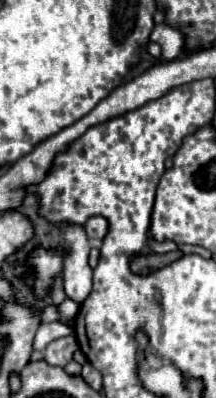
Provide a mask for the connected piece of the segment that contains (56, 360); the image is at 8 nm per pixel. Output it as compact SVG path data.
M65 336L65 338L59 338L59 340L53 340L47 348L45 348L45 362L53 364L53 366L65 366L71 358L73 358L73 352L77 350L77 340L75 336Z

